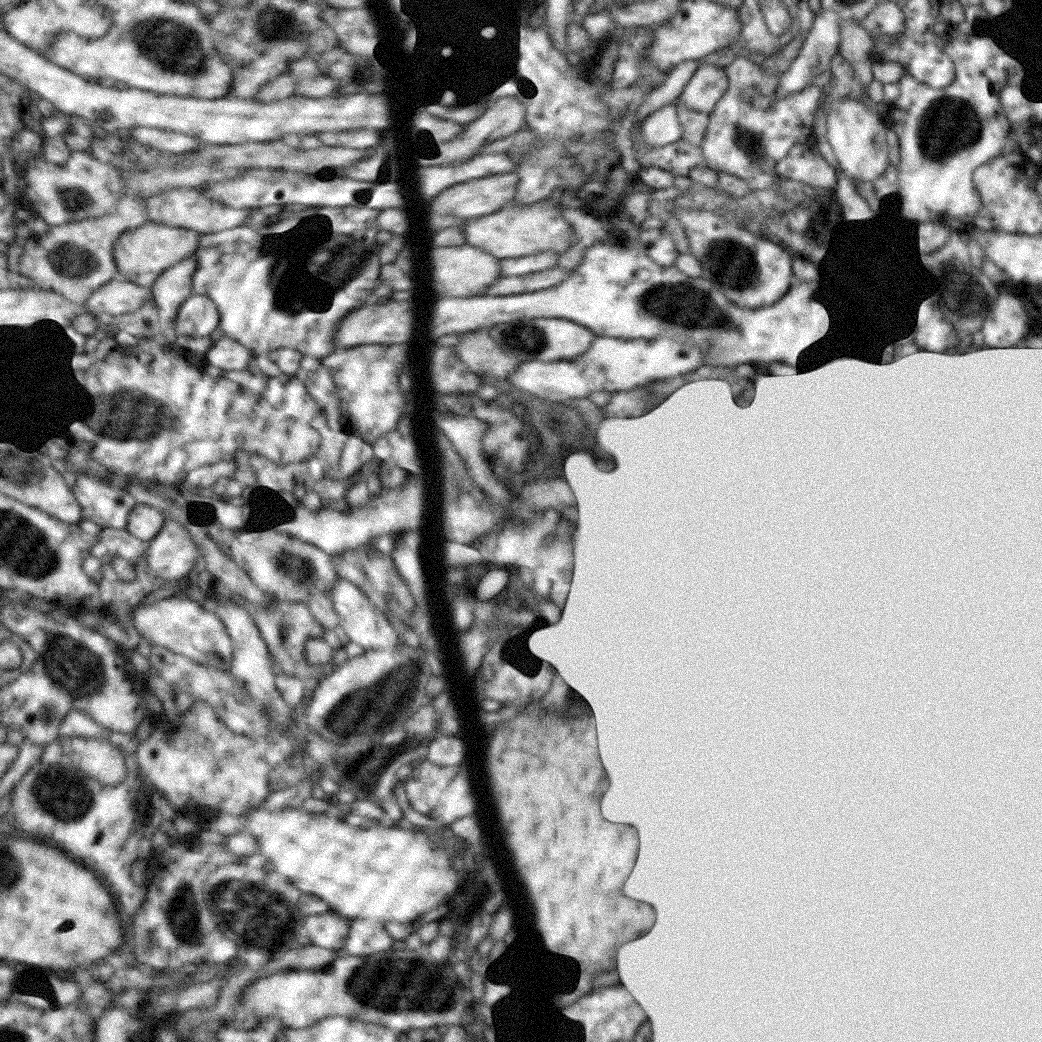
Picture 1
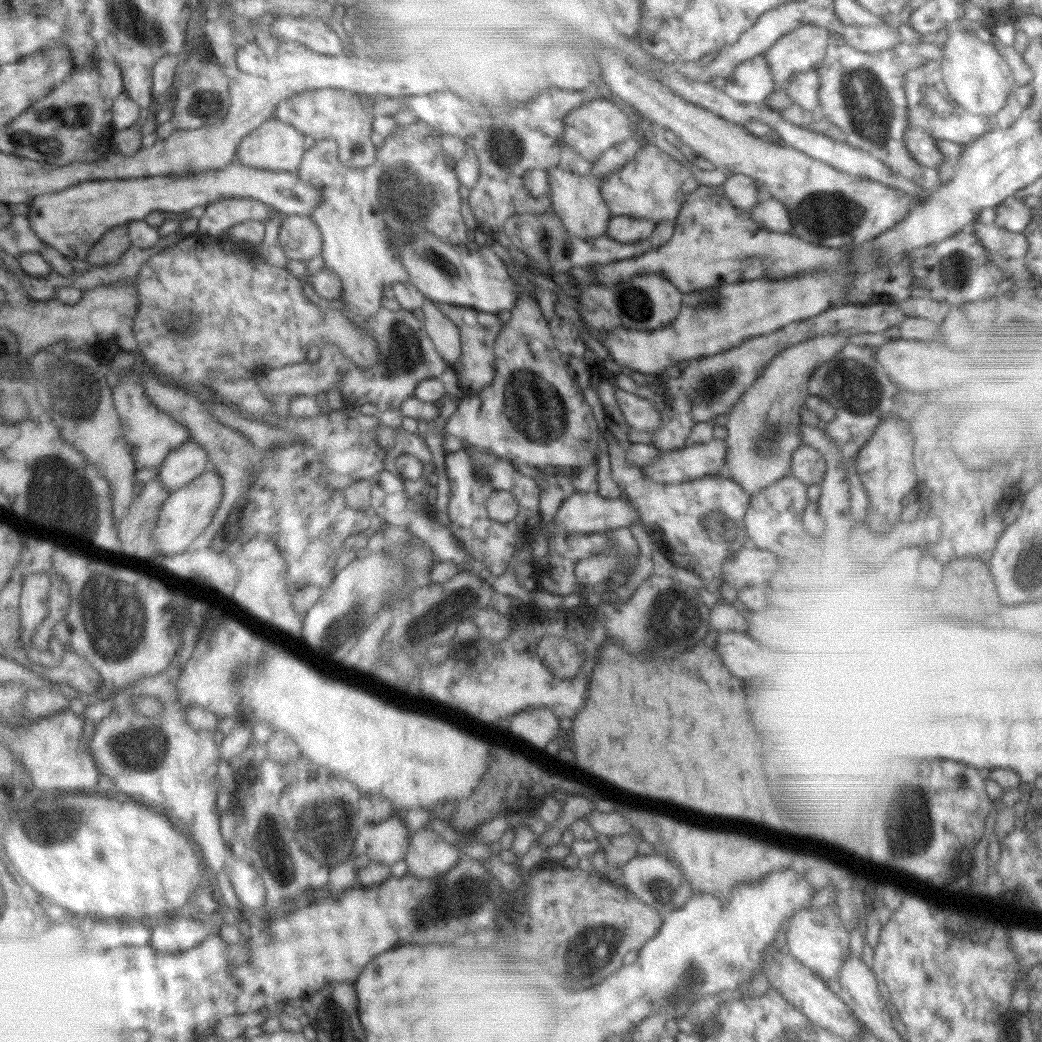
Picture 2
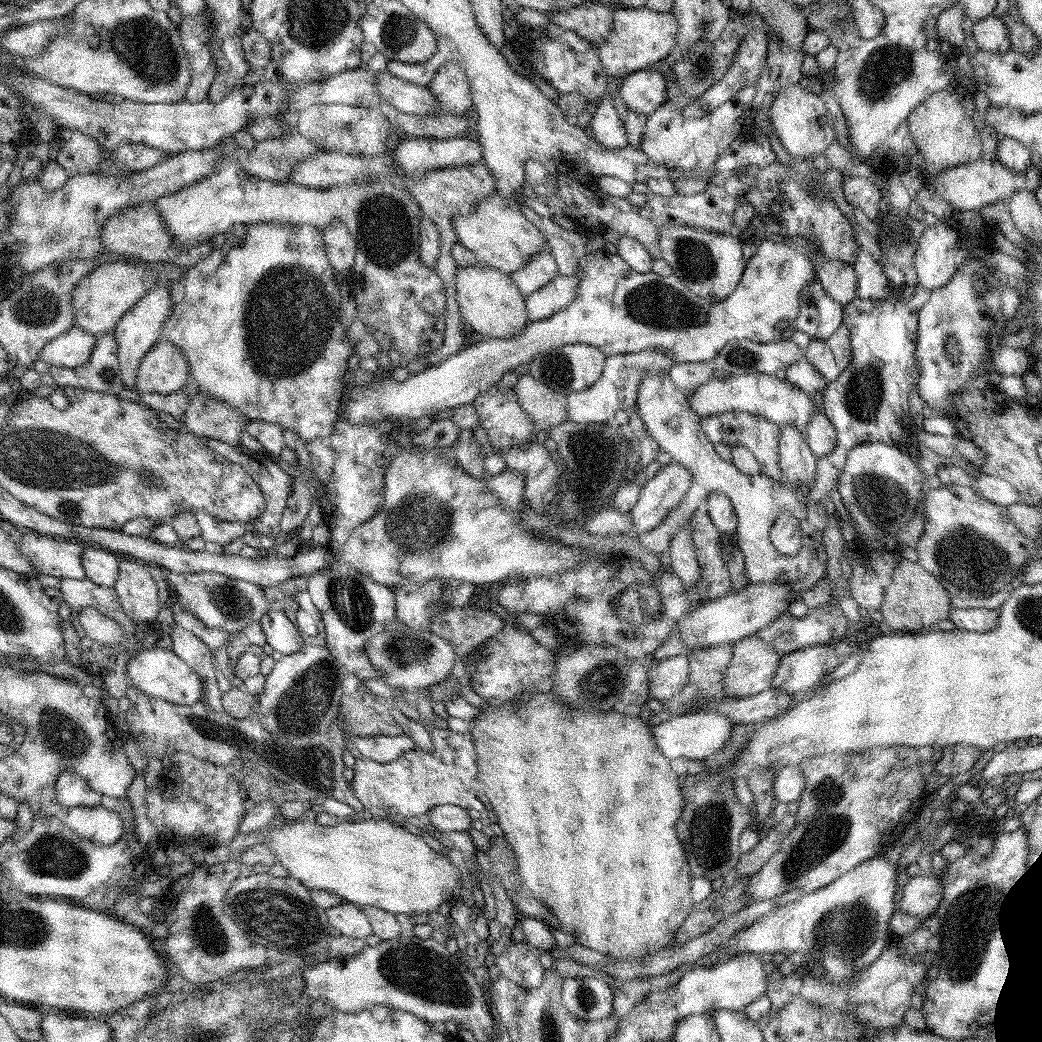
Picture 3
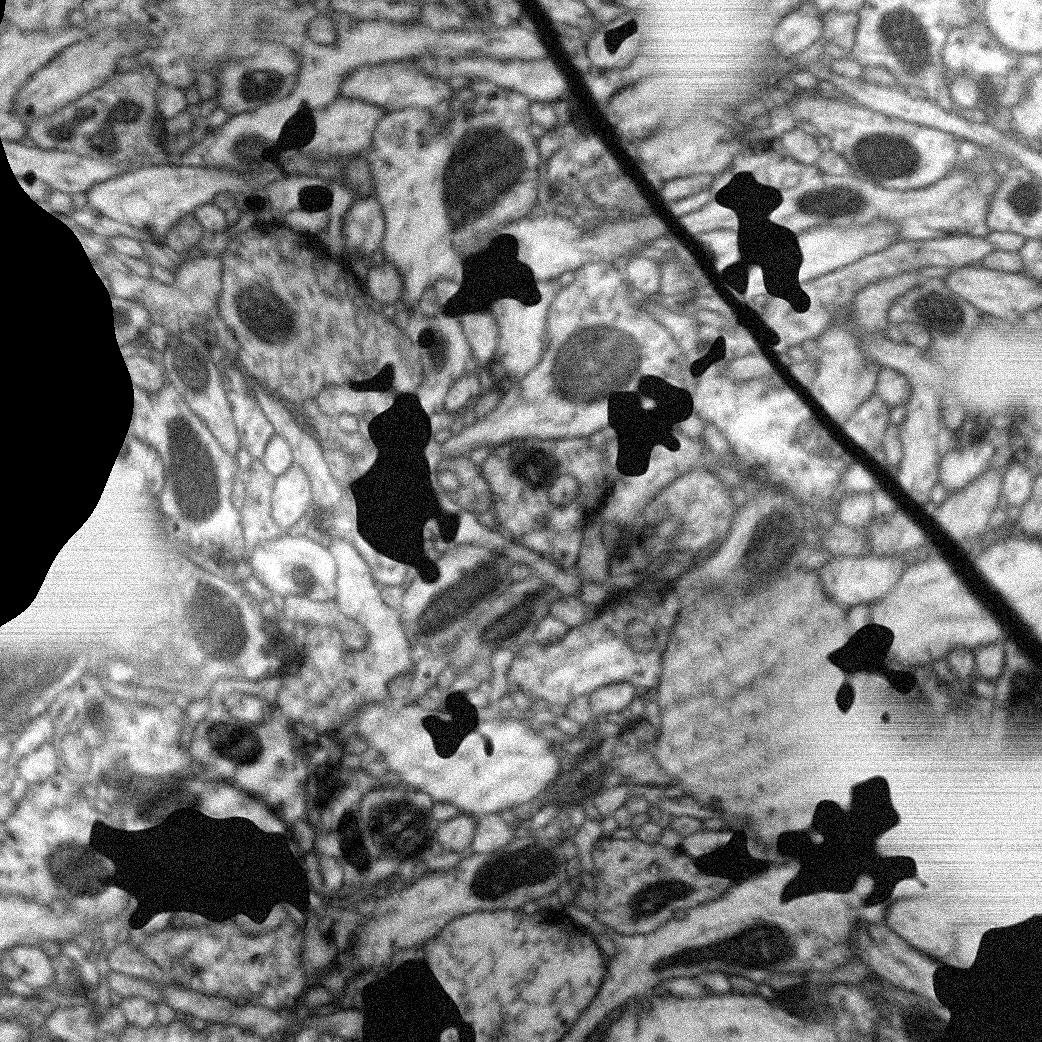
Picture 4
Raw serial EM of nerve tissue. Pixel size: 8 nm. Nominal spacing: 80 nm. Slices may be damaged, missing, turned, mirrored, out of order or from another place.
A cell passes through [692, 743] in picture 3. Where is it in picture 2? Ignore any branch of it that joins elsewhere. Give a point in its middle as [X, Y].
[745, 658]

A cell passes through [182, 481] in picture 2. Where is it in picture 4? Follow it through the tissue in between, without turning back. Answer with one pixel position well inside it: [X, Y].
[279, 456]

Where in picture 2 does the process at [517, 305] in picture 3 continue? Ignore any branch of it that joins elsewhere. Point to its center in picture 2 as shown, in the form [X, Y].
[575, 201]

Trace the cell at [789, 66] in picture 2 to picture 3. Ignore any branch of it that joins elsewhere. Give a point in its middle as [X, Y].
[644, 92]

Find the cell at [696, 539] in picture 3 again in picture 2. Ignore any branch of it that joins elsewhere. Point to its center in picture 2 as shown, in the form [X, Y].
[773, 522]

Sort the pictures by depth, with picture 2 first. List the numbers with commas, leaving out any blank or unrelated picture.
2, 4, 1, 3

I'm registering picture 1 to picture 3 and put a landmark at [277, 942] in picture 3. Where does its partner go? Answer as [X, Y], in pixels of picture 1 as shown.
[243, 940]

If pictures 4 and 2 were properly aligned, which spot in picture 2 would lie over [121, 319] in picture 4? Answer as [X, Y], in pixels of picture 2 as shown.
[0, 350]

